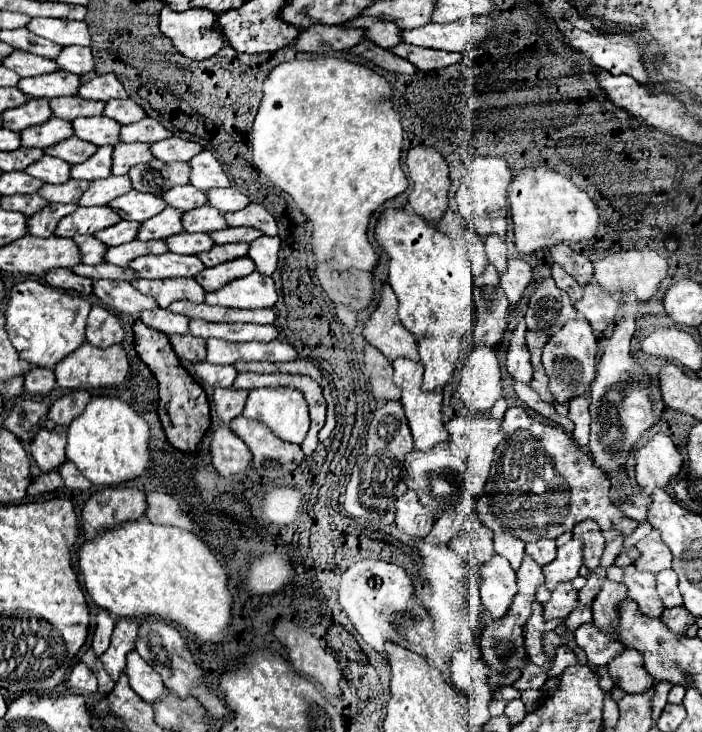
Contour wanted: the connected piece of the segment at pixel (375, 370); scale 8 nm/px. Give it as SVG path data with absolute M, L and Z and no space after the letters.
M366 346L364 350L364 364L368 370L372 394L376 400L390 402L390 400L400 400L400 388L394 386L392 382L392 362L380 354L374 346Z

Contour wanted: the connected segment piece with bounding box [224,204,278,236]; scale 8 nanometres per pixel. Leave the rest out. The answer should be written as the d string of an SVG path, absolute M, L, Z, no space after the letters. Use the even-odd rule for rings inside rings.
M250 204L238 212L226 212L224 220L228 226L250 226L250 228L260 230L262 234L268 234L268 236L278 234L278 228L274 226L276 222L274 222L272 214L260 204ZM264 224L270 224L270 226L264 226Z

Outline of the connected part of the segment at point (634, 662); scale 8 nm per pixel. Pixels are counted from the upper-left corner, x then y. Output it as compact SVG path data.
M624 650L610 664L608 672L616 686L620 686L626 694L640 694L654 686L654 678L646 672L642 654L638 650Z

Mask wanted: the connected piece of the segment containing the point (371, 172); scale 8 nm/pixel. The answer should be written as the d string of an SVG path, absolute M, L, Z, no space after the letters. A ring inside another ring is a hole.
M310 56L310 58L296 58L292 62L284 62L276 66L270 76L264 80L264 98L260 104L260 110L256 114L254 126L252 126L252 148L254 148L254 168L266 176L266 180L274 186L278 186L282 192L290 194L300 212L312 222L312 250L316 256L316 262L328 262L332 270L344 272L344 270L362 270L362 272L372 272L374 266L378 264L378 256L374 248L368 242L368 224L370 216L388 200L396 198L408 188L408 180L400 168L400 150L402 150L402 138L404 130L400 124L400 114L392 108L390 102L392 88L388 88L388 82L372 72L366 66L352 64L346 60L338 58L328 58L328 56Z

